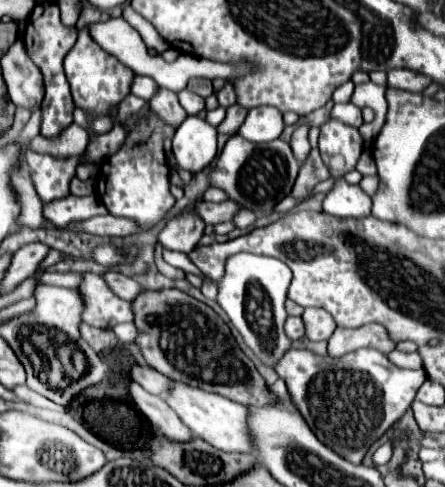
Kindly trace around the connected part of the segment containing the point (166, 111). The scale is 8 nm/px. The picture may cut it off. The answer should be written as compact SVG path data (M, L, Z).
M160 89L152 97L152 101L148 105L152 107L152 111L156 111L156 115L160 115L160 119L164 123L168 123L174 129L178 129L180 123L188 117L188 113L178 103L178 95L172 93L172 91L168 91L168 89Z

